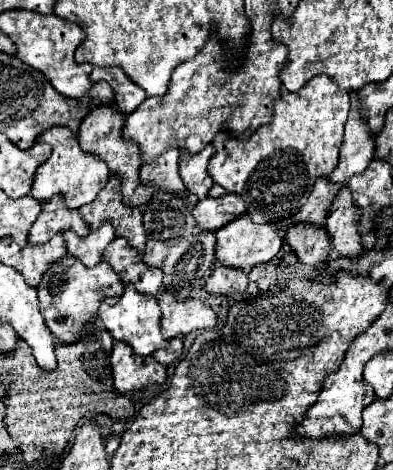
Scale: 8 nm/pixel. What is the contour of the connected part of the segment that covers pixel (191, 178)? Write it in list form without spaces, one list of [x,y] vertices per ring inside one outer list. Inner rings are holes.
[[[206,146],[202,152],[198,152],[198,156],[186,156],[186,152],[180,152],[180,176],[188,192],[196,194],[200,200],[208,196],[208,190],[214,184],[206,172],[212,154],[214,146]]]

